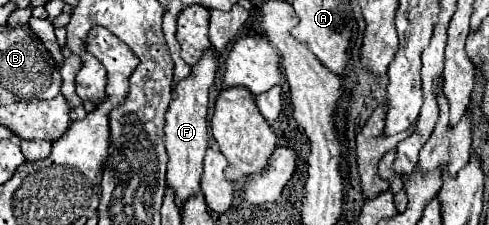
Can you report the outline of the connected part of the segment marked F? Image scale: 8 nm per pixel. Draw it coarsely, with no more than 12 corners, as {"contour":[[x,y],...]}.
{"contour":[[213,52],[177,84],[165,116],[167,184],[199,192],[209,148]]}

